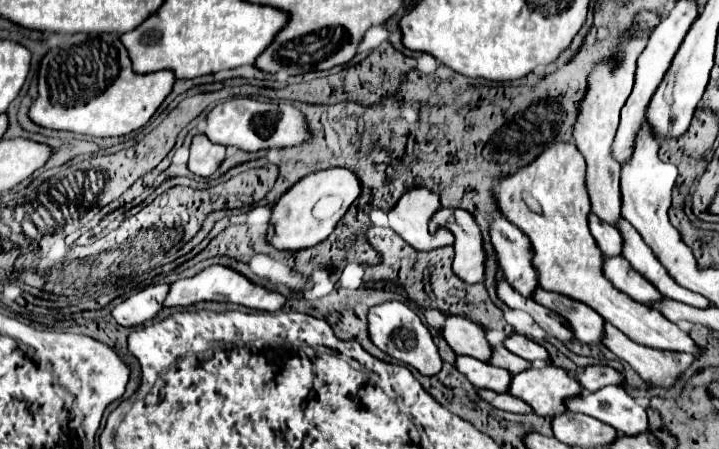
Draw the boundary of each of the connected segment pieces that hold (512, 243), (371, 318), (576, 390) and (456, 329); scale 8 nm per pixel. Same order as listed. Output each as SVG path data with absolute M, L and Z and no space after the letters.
M503 217L489 223L489 235L499 259L499 267L503 269L509 285L523 297L531 297L539 281L537 271L531 265L533 255L529 239L517 227L511 227L511 223Z
M387 301L383 305L375 305L367 313L367 331L369 339L375 347L389 353L397 361L417 369L421 375L437 375L441 371L441 357L437 353L437 347L431 339L429 329L421 323L417 313L403 305L401 301Z
M547 365L543 369L527 369L513 375L509 393L523 399L537 415L553 417L565 411L563 399L581 395L581 385L567 375L565 369Z
M449 315L445 319L441 335L457 355L469 355L481 361L487 361L491 357L491 347L485 339L483 329L465 317Z

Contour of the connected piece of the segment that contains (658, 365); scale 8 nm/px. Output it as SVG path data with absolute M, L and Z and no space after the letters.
M605 321L603 345L613 351L617 357L625 359L641 377L651 385L671 387L675 379L693 363L693 355L681 351L659 351L651 347L643 347L631 341L625 333L621 333L615 325Z

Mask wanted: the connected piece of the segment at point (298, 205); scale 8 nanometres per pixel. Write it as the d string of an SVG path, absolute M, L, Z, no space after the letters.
M325 169L299 179L289 187L281 199L271 209L267 243L275 245L279 251L299 251L321 243L337 225L337 221L347 213L349 205L359 197L361 183L349 169Z

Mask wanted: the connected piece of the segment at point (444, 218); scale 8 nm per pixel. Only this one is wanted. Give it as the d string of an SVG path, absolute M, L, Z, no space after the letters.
M439 209L431 217L431 231L439 227L449 229L455 235L455 255L453 255L453 271L465 283L483 283L483 239L481 231L475 225L471 213L463 209Z

